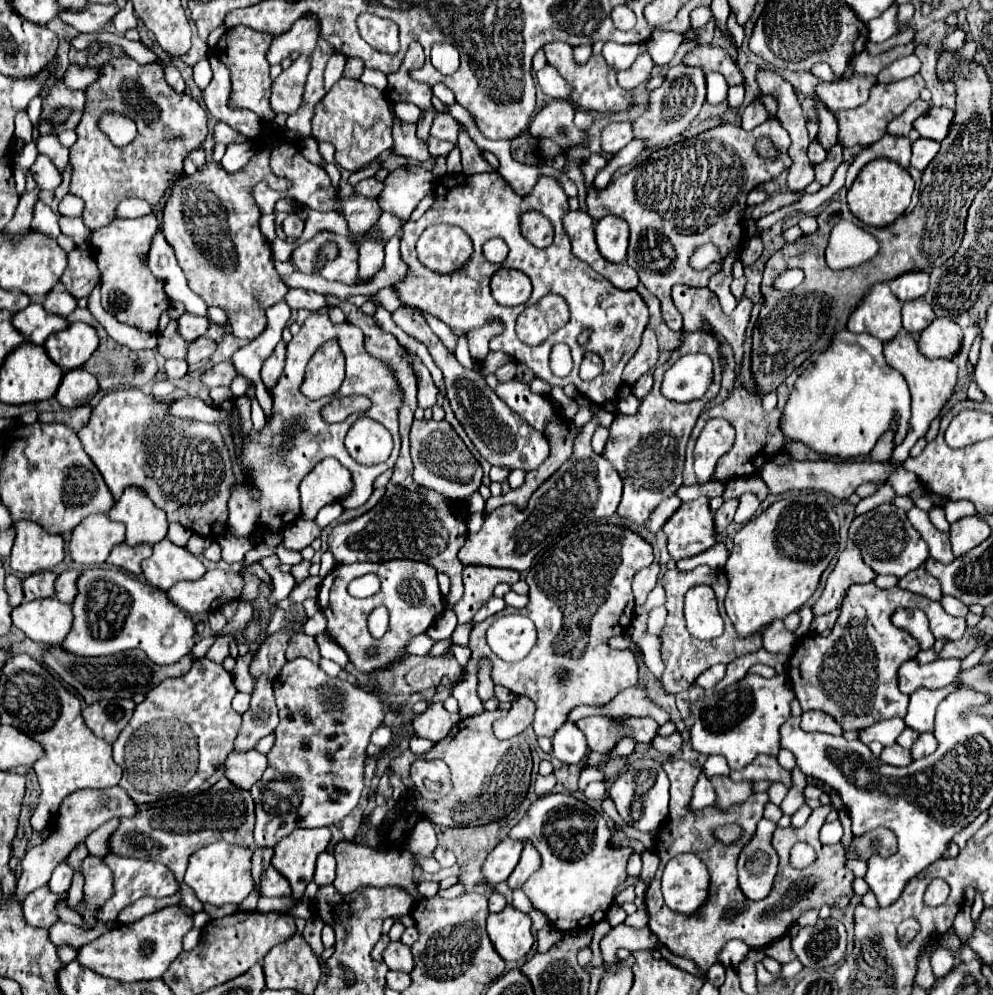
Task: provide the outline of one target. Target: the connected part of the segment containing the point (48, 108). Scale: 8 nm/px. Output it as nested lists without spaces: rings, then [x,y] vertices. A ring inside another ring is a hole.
[[[59,79],[45,93],[37,129],[41,135],[59,135],[65,129],[75,129],[83,117],[83,109],[85,91],[71,91]]]

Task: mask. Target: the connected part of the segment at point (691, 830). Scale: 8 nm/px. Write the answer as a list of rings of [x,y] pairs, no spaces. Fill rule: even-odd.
[[[667,759],[663,763],[663,769],[671,781],[671,801],[669,801],[669,817],[665,825],[659,827],[655,835],[655,847],[653,851],[659,855],[659,869],[651,881],[651,885],[645,891],[645,907],[649,913],[649,929],[657,935],[657,939],[675,955],[693,959],[699,969],[707,971],[713,963],[719,963],[717,955],[723,949],[723,945],[731,939],[741,939],[749,947],[765,947],[773,939],[779,939],[785,935],[785,931],[799,919],[803,911],[809,907],[819,909],[823,903],[835,905],[835,907],[845,907],[849,899],[853,897],[853,873],[845,869],[845,849],[841,845],[821,845],[819,843],[819,829],[825,823],[825,817],[831,807],[823,805],[813,809],[809,815],[807,823],[801,829],[777,829],[773,833],[773,847],[779,855],[779,871],[775,877],[775,885],[769,897],[763,901],[751,901],[743,895],[737,883],[737,859],[741,849],[753,839],[756,824],[763,817],[763,810],[769,797],[767,792],[757,793],[745,799],[743,803],[719,811],[715,807],[707,807],[701,811],[693,811],[689,807],[691,797],[693,797],[693,787],[697,783],[697,777],[701,773],[699,767],[683,761],[683,759]],[[721,823],[741,823],[745,829],[745,835],[741,837],[741,843],[733,843],[733,847],[721,847],[717,839],[713,839],[709,833]],[[793,843],[809,843],[815,853],[817,861],[807,867],[807,869],[793,869],[789,865],[789,851]],[[679,853],[697,853],[709,867],[711,873],[711,887],[709,887],[709,899],[705,905],[701,905],[693,915],[683,915],[673,909],[669,909],[663,901],[661,893],[661,877],[665,865],[671,857]]]

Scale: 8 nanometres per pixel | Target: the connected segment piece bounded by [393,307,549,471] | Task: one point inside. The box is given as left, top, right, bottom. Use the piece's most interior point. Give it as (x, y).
(494, 429)

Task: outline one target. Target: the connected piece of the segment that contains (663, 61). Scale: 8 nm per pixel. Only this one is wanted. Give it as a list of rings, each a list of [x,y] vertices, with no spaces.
[[[655,29],[645,45],[647,45],[647,53],[655,61],[655,65],[667,65],[675,57],[675,51],[679,49],[681,41],[683,41],[683,35],[679,35],[679,33]]]

